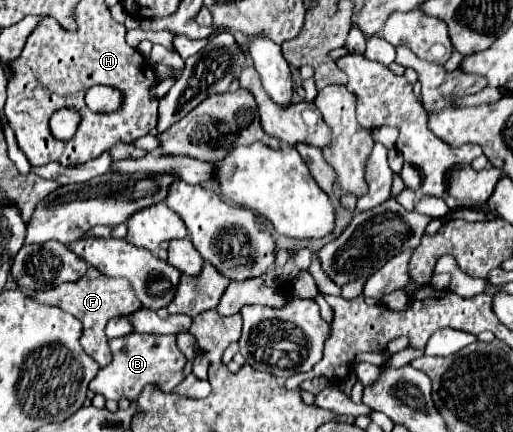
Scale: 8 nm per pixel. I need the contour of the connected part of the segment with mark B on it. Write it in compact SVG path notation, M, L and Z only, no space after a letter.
M132 333L126 337L118 337L110 341L112 363L102 367L96 379L90 381L90 389L94 393L104 395L106 399L120 399L126 395L130 401L142 393L146 385L158 385L162 391L172 391L184 379L186 357L176 345L176 335L140 335Z

